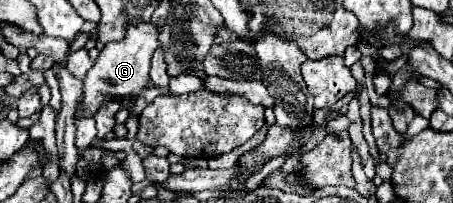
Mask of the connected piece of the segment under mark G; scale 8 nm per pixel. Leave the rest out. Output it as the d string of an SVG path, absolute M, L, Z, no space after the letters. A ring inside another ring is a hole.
M134 21L128 31L126 37L118 43L106 43L106 47L100 51L96 63L92 65L92 69L88 71L86 79L84 79L84 99L80 109L76 111L76 117L94 117L96 111L106 103L106 101L120 101L124 105L124 97L138 97L138 93L142 93L142 89L146 89L150 85L150 59L154 55L154 51L158 49L158 27L154 27L154 23L146 23L146 21Z

